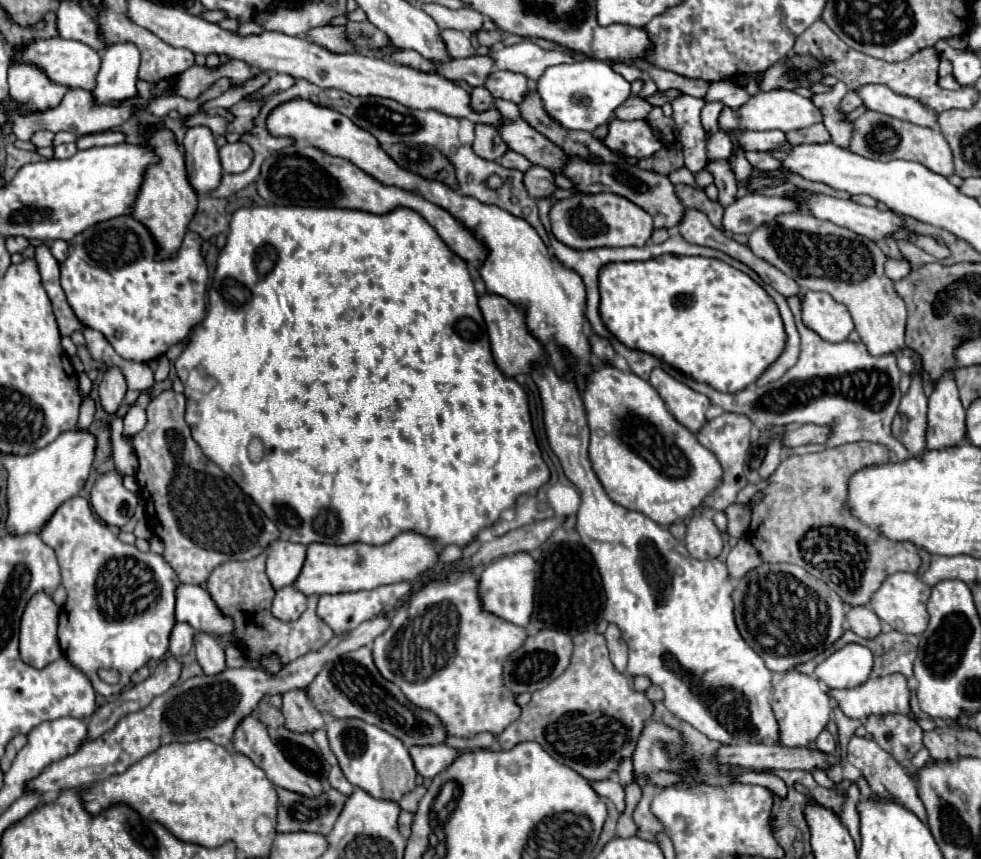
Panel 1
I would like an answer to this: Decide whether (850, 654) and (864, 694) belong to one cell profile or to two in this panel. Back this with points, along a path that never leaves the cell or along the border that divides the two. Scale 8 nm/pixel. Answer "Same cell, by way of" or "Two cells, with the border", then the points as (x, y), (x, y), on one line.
Two cells, with the border (826, 689), (852, 689), (853, 687), (859, 687), (859, 685), (864, 685), (871, 677), (873, 677)

